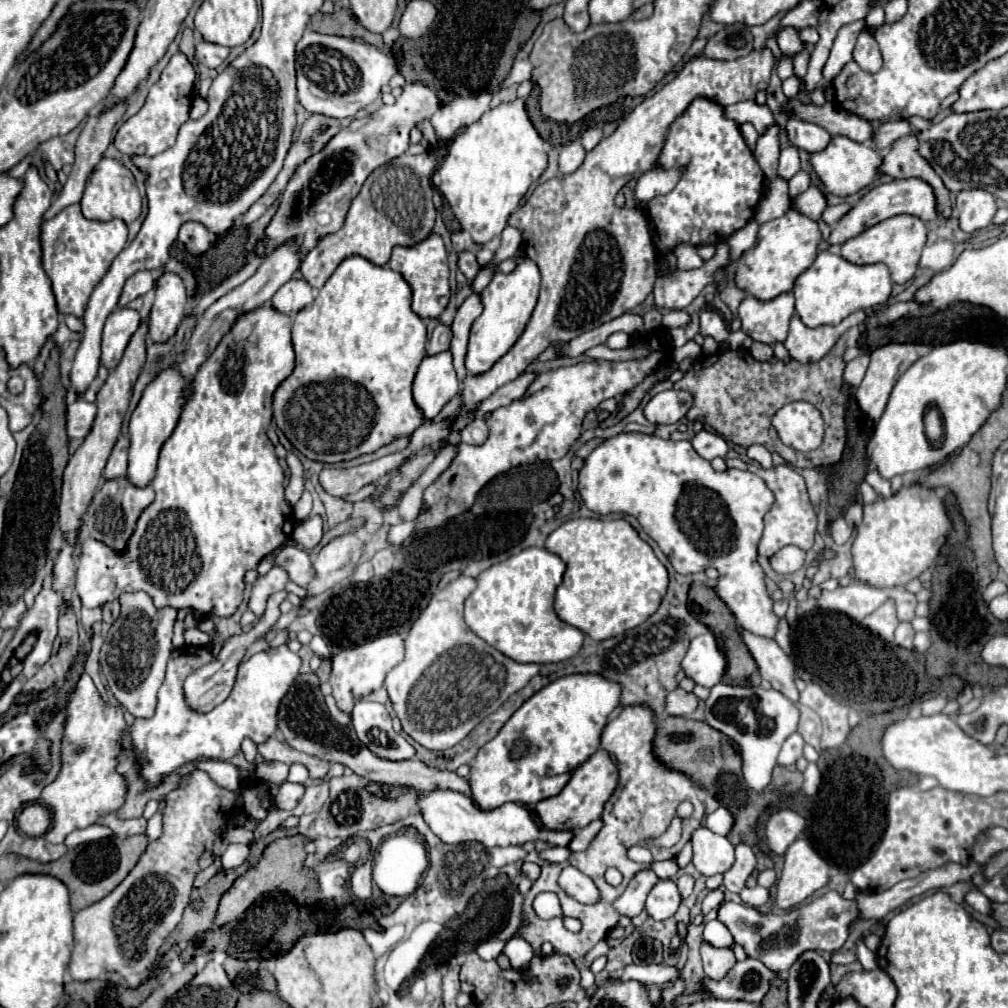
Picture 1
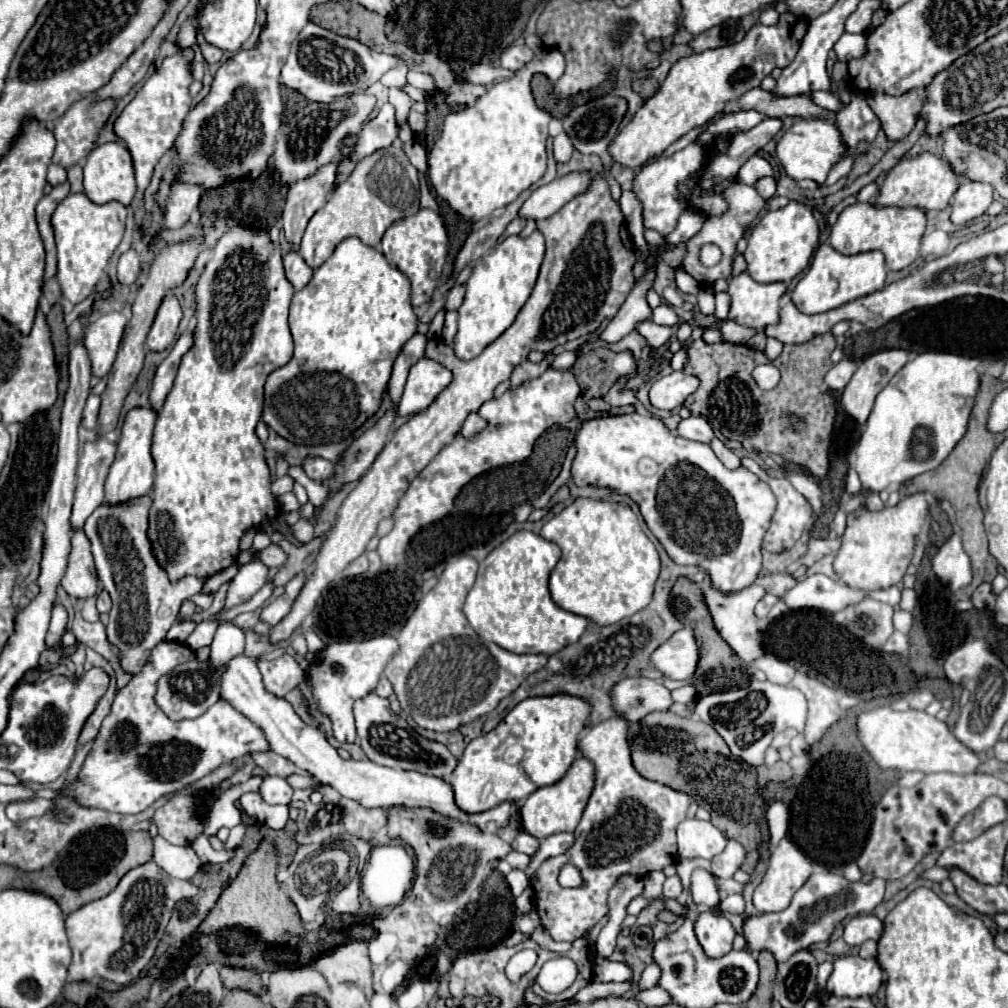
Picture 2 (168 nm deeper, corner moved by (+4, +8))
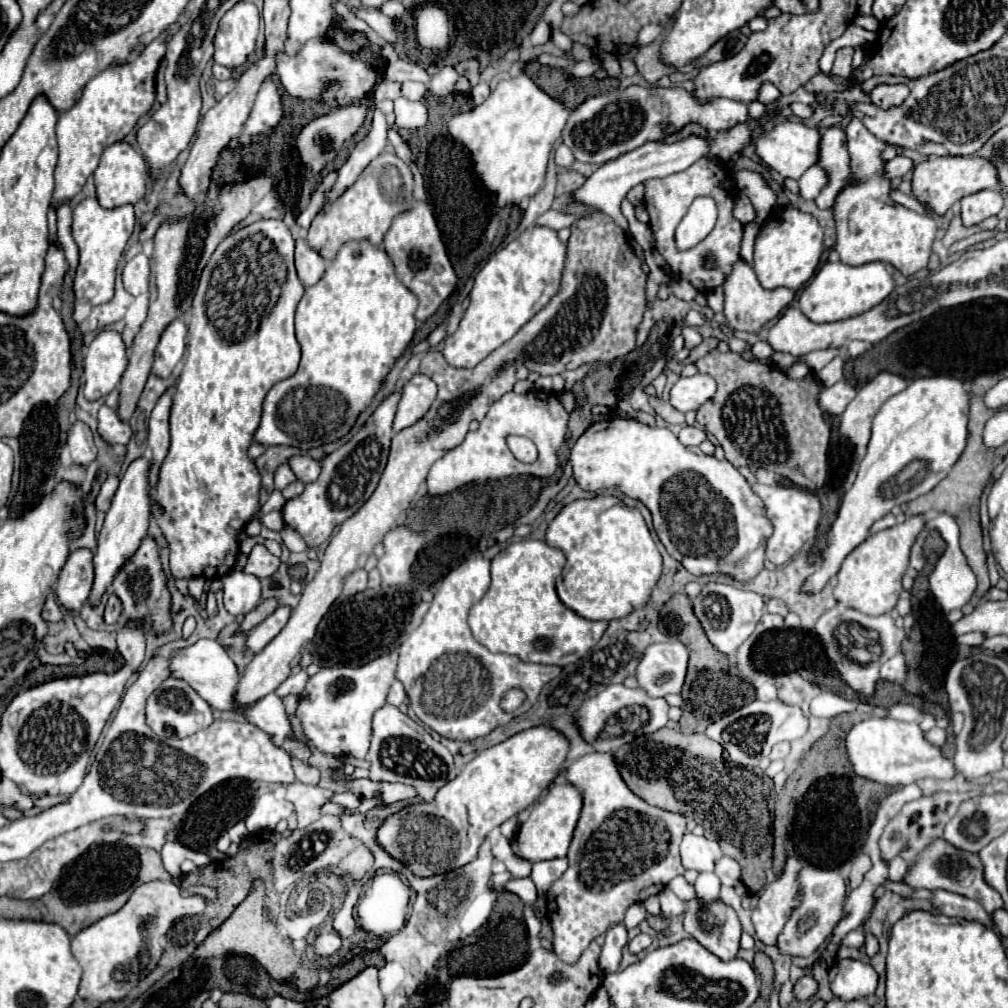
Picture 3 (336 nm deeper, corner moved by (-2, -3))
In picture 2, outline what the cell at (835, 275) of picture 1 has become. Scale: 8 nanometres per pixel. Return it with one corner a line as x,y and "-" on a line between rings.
824,242
818,246
810,268
798,280
790,298
796,304
796,308
800,308
800,312
818,314
818,312
834,310
856,298
868,296
868,294
880,290
884,286
884,282
886,282
886,264
884,264
882,252
872,250
872,252
862,252
856,256
844,256
844,254
836,252
830,244

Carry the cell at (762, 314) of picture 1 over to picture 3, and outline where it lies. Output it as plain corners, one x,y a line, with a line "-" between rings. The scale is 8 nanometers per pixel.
738,261
738,265
734,265
730,277
724,283
724,317
728,321
728,325
734,331
746,331
746,333
760,333
760,329
776,319
780,315
782,309
788,307
788,303
794,299
794,291
786,289
786,287
778,287
778,289
762,289
762,285
756,279
754,269
744,263

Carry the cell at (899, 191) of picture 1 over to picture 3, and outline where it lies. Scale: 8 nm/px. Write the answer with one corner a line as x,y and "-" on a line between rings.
976,155
930,157
928,161
916,165
912,175
912,195
936,215
944,215
952,207
952,203
960,201
966,195
978,193
982,189
996,189
996,187
998,187
998,177
994,165

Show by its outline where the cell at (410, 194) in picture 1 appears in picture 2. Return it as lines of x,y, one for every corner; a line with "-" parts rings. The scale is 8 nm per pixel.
384,148
362,158
354,172
336,186
330,200
320,208
308,222
306,232
300,242
300,250
310,268
324,264
334,252
336,244
348,236
360,238
368,246
378,246
380,236
386,232
388,224
412,212
420,210
420,190
418,190
418,170
410,164
402,148

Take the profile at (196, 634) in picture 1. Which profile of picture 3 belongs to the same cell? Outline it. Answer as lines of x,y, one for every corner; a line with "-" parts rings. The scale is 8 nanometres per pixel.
232,571
222,579
222,583
224,583
224,607
228,613
244,617
260,603
262,585
258,577
246,575
242,571

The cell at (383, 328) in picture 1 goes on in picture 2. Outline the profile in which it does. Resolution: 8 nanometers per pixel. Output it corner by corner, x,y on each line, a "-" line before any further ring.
360,238
342,240
334,254
314,270
312,280
292,298
290,330
296,348
292,360
274,370
264,384
262,420
294,444
316,446
348,438
378,410
392,364
406,340
414,336
416,326
418,320
410,304
408,276
396,266
390,266
382,252
366,246

